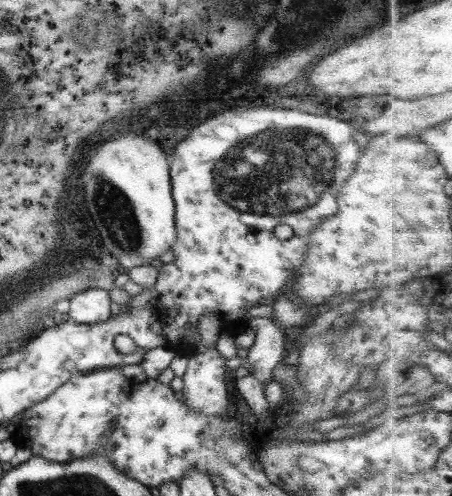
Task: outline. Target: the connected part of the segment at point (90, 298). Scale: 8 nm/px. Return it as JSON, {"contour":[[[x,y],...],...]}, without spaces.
{"contour":[[[86,288],[70,297],[67,314],[76,324],[100,324],[110,319],[114,312],[107,291]]]}

